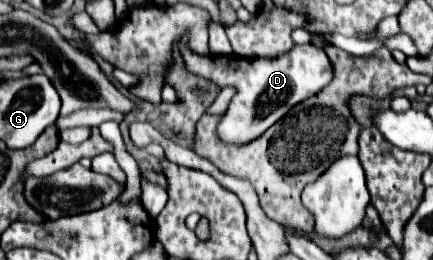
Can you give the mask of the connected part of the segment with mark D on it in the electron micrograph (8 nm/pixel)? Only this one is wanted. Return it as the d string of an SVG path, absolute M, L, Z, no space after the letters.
M181 40L181 52L189 72L217 82L221 88L235 86L237 96L229 102L227 112L217 124L217 134L223 142L245 144L261 136L295 104L315 96L333 78L331 60L312 43L294 45L277 58L241 58L241 56L197 56L187 50L187 40Z

